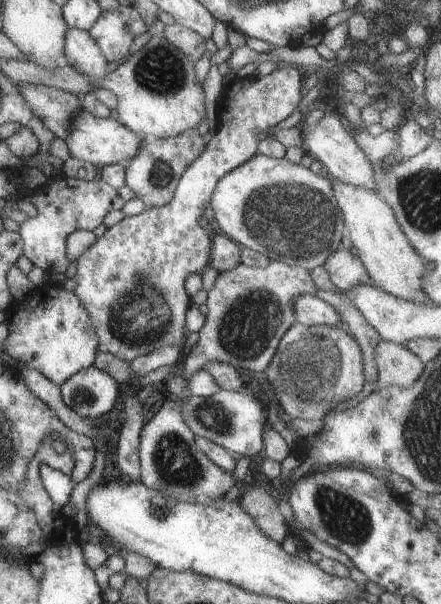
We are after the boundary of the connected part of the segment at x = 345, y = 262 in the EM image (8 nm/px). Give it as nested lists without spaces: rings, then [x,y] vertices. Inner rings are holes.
[[[345,248],[335,249],[322,264],[339,292],[348,292],[358,284],[371,284],[370,276],[357,255]]]

